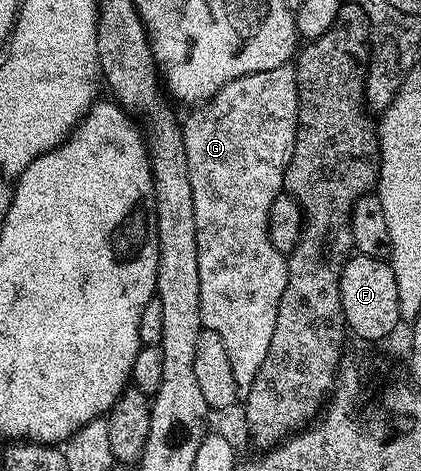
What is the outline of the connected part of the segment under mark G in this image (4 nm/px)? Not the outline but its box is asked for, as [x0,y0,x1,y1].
[181,63,299,394]

